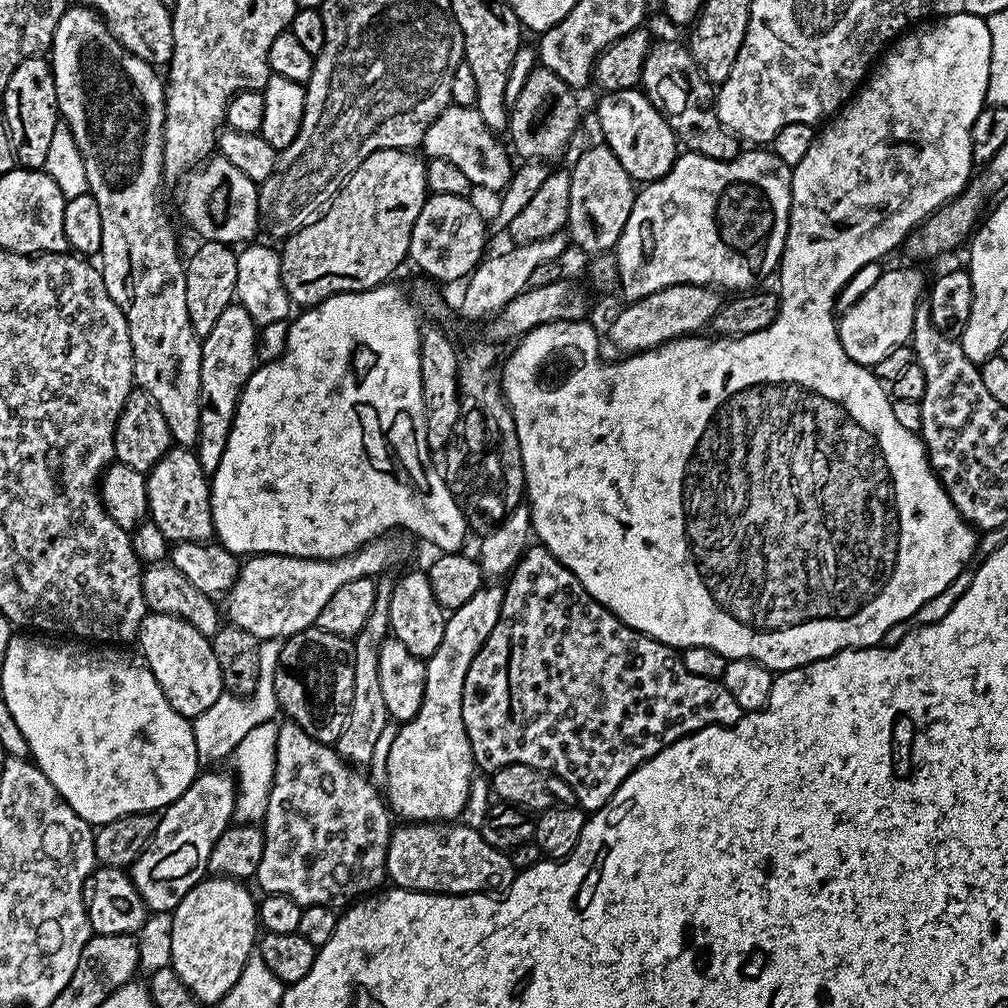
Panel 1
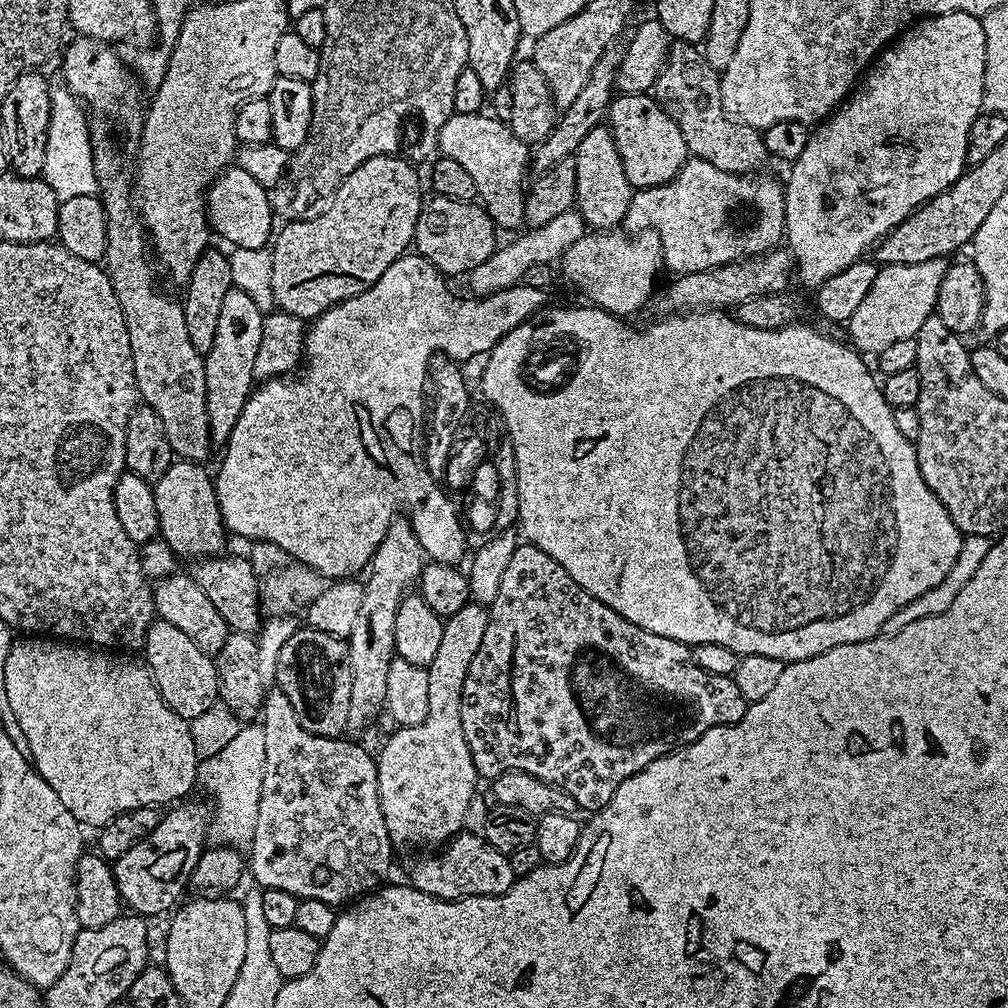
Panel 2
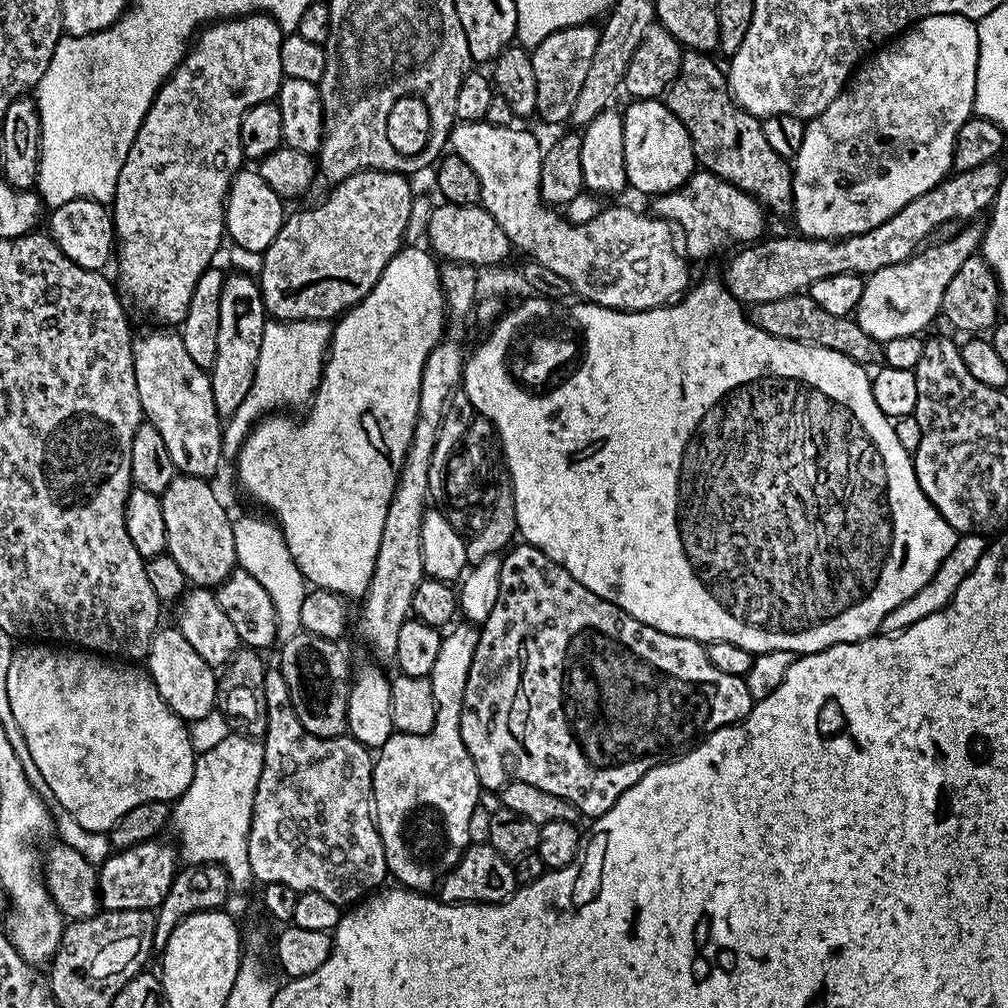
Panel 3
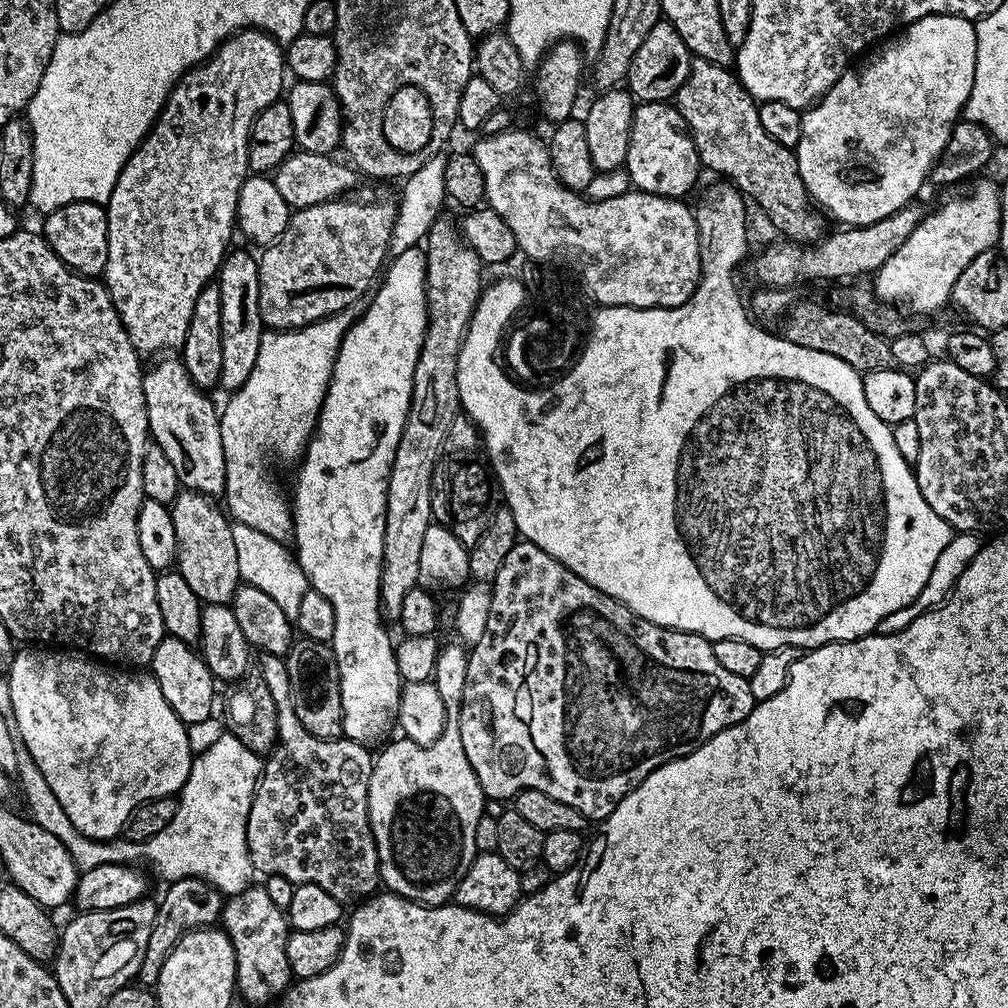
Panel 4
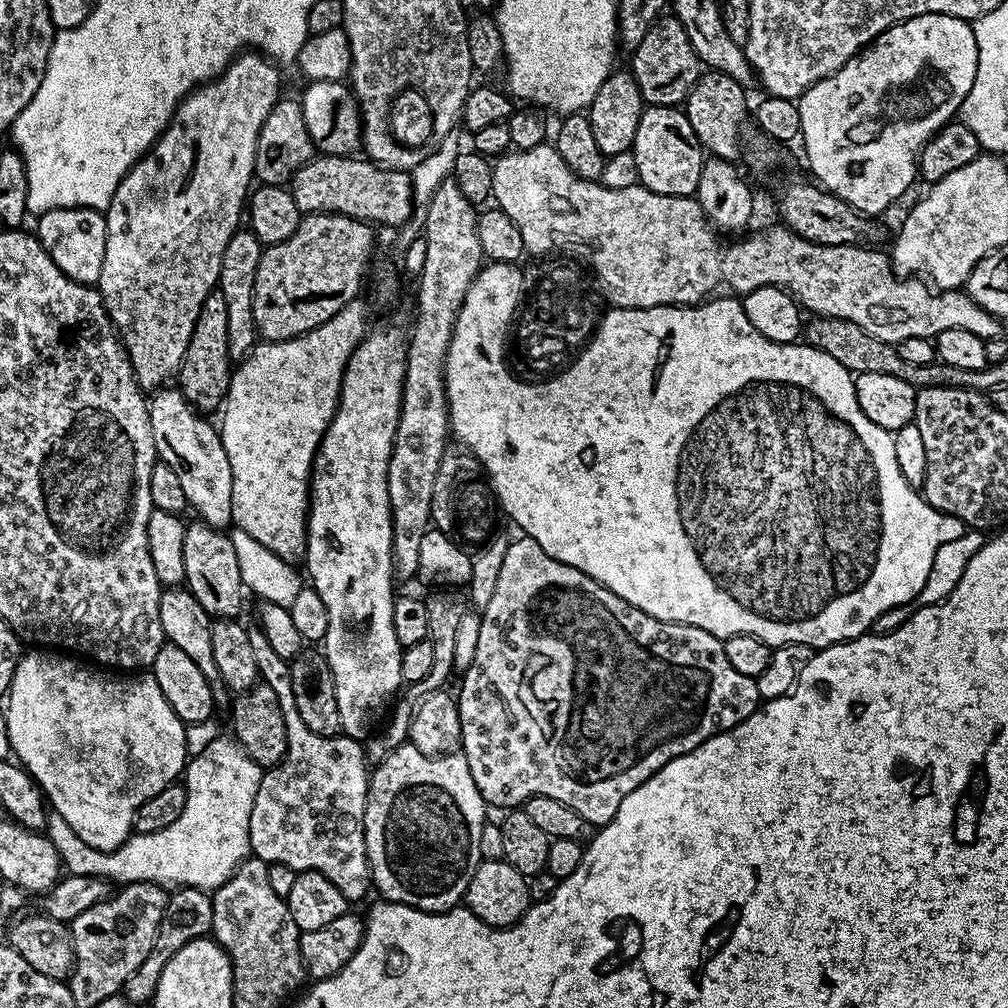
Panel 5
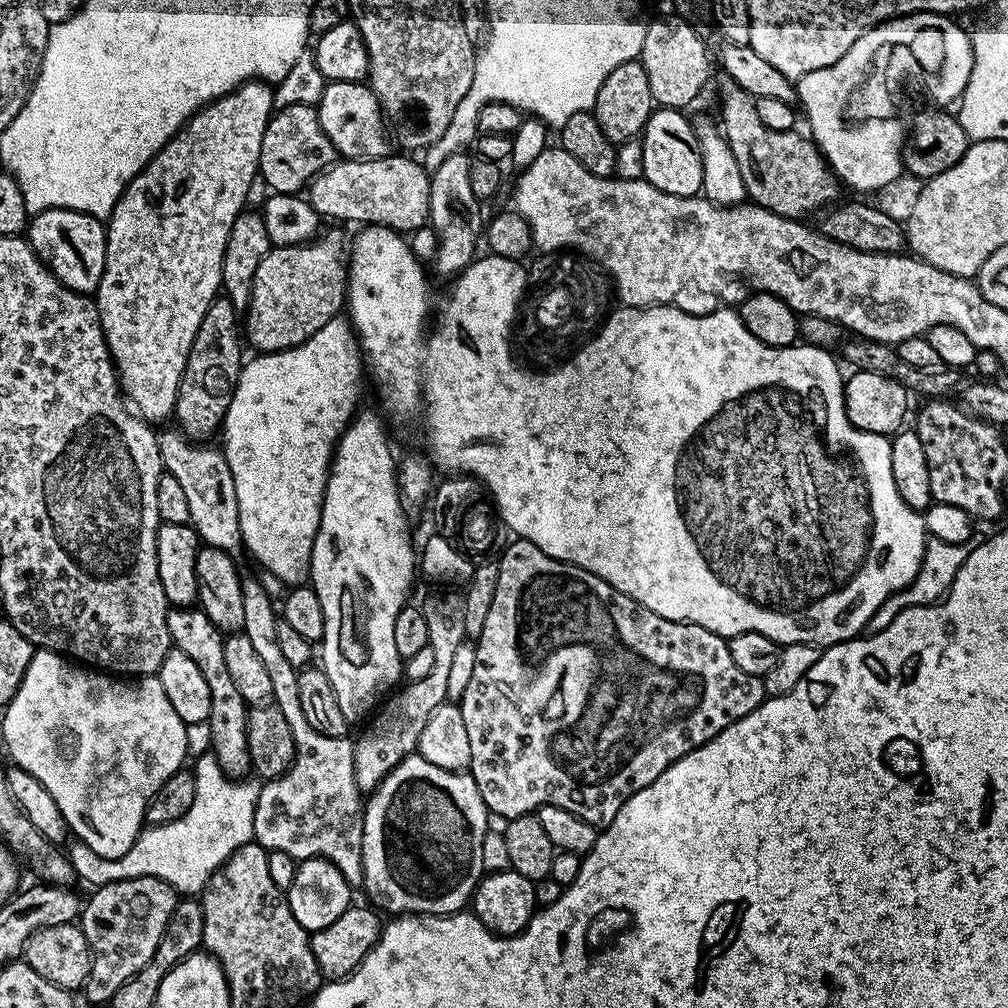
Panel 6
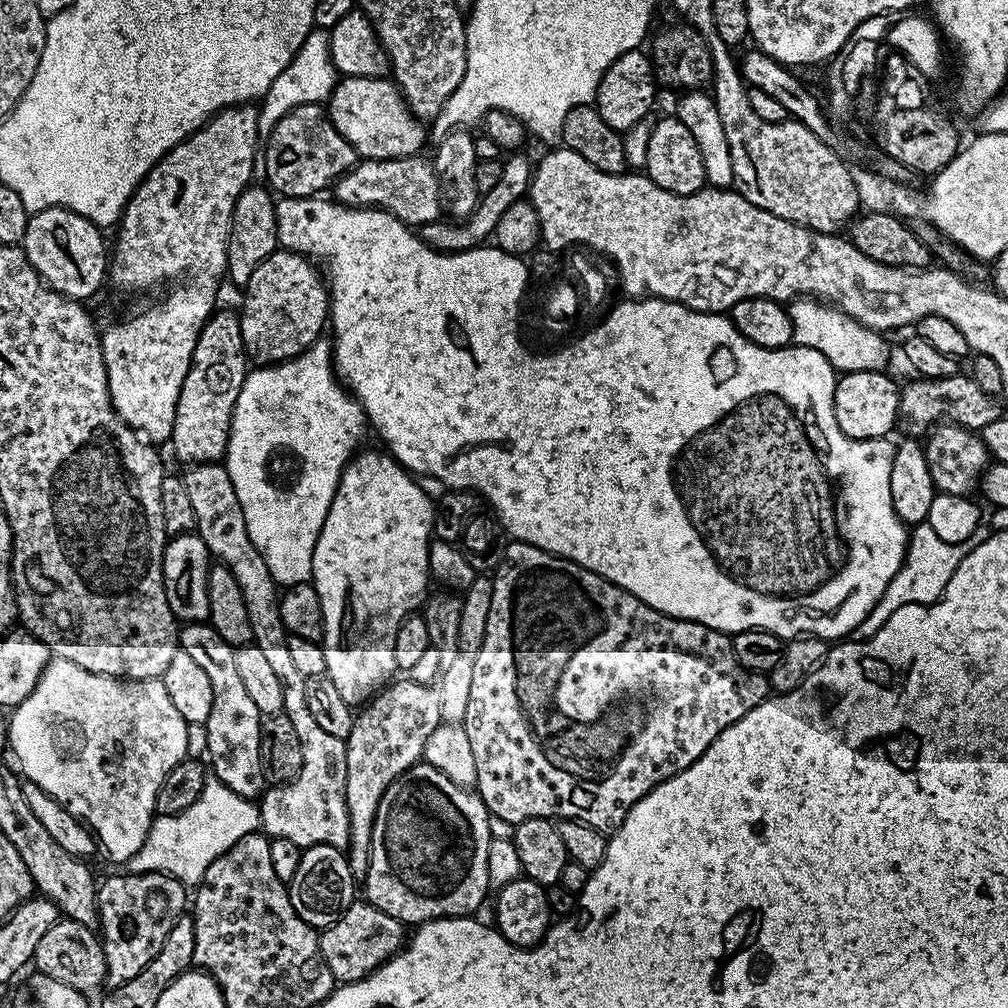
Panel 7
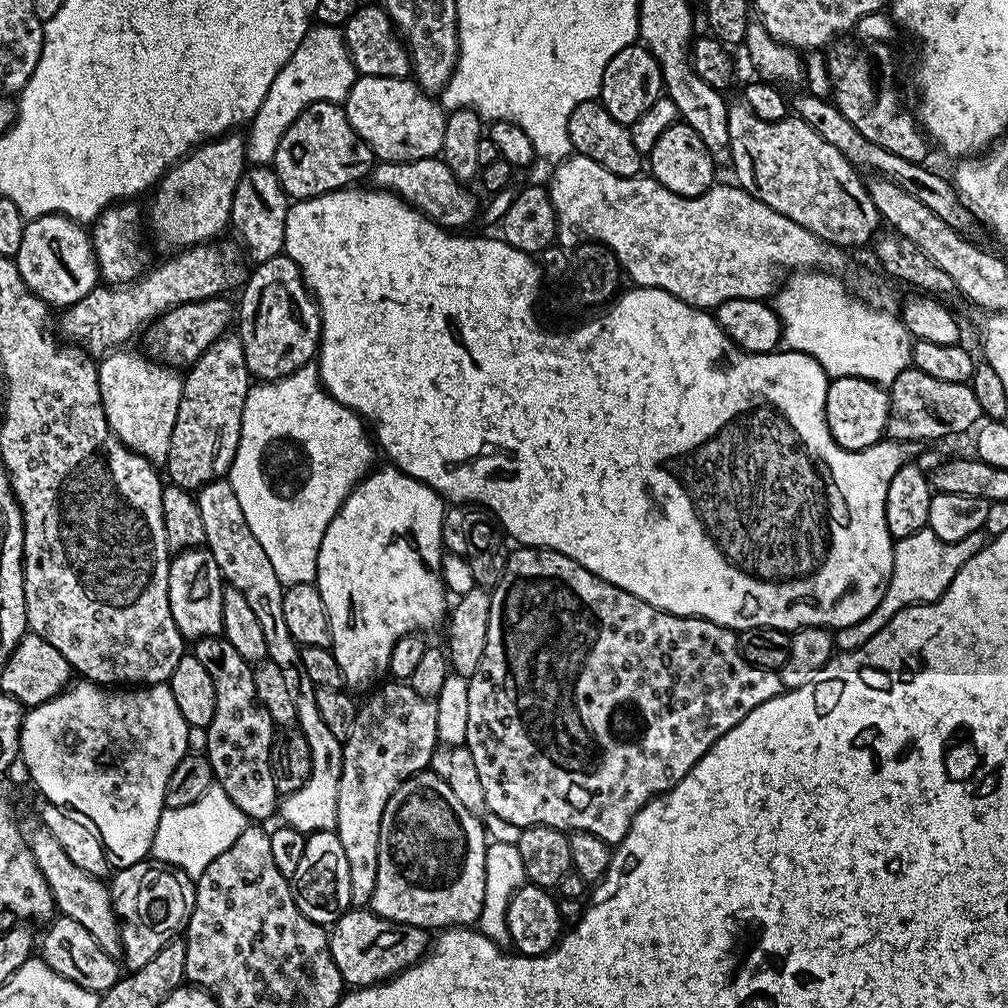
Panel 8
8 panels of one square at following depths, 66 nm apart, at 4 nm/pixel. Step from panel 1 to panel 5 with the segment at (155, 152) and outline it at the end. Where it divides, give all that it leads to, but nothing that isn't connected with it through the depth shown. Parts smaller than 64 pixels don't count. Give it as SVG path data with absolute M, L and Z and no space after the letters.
M164 386L155 393L156 396L147 401L150 430L156 443L156 454L159 463L170 466L182 485L188 499L188 508L196 511L201 521L212 528L227 529L232 524L232 495L234 494L234 478L230 474L230 458L226 458L226 450L220 441L217 425L212 424L207 415L193 408L192 403L180 393L179 387Z

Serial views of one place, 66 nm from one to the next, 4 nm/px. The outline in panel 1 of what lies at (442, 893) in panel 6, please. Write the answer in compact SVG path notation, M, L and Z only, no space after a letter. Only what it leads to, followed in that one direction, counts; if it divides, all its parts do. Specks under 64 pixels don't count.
M499 583L480 588L466 606L458 606L458 610L450 613L442 646L426 661L426 694L422 706L413 720L396 728L396 737L386 758L382 788L389 809L395 815L397 812L401 821L452 822L464 811L472 789L474 761L462 722L462 686L466 686L470 662L474 662L490 630L498 626L504 588L496 584Z

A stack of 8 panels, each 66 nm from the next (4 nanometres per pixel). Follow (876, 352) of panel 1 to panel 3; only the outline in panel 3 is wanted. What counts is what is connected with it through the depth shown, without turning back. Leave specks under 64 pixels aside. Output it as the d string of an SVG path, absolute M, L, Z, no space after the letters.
M972 226L961 227L964 229L949 240L937 239L932 242L937 244L929 243L906 262L886 266L864 280L864 289L855 308L854 318L858 326L870 334L870 338L883 342L890 338L914 336L923 333L923 328L935 316L941 315L942 298L946 294L946 286L950 286L950 278L958 274L958 266L962 266L966 258L977 255L982 244L981 229L968 227Z

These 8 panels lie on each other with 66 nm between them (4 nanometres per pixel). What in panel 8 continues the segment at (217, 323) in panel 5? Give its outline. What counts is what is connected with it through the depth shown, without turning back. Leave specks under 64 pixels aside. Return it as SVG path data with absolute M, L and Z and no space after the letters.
M225 334L215 340L187 372L183 377L182 402L178 406L174 434L170 434L166 471L171 483L199 490L210 482L225 479L232 469L234 454L238 454L242 406L250 387L246 354L239 335Z

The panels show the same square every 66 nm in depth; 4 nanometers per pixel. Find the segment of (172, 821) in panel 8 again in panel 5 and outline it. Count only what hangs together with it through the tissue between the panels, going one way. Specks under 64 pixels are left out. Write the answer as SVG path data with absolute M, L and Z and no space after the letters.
M221 734L202 754L187 761L182 773L186 806L166 830L136 832L122 846L107 852L90 846L90 842L82 842L70 824L51 811L45 821L45 833L58 850L65 871L71 875L117 880L115 883L120 886L150 882L172 890L200 888L211 893L224 885L249 855L250 810L254 810L254 794L258 794L261 775L261 768L244 753L243 746Z

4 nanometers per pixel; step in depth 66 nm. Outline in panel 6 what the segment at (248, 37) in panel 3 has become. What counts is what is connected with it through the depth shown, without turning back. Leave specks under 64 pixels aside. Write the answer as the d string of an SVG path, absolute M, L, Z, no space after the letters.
M247 80L240 87L224 96L204 105L188 123L172 137L172 141L160 151L151 162L126 185L124 193L118 198L110 219L106 224L106 258L100 284L96 287L94 299L100 315L100 325L104 331L104 340L108 344L108 353L112 355L112 365L116 367L116 379L120 382L120 391L126 397L127 403L143 419L149 422L164 420L176 411L176 395L182 382L182 374L186 370L186 358L190 354L190 346L198 334L198 326L202 326L202 317L206 310L218 299L222 285L222 258L226 254L226 246L230 238L230 230L234 226L234 218L245 211L248 191L252 183L257 183L260 171L260 155L262 154L262 134L266 134L268 119L274 111L274 88L263 80Z

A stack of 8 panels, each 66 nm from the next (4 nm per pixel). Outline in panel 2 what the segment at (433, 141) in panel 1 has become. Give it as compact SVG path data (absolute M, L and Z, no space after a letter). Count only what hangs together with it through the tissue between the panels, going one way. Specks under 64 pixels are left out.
M454 114L446 126L442 126L438 148L443 155L459 162L470 174L470 178L474 178L479 203L487 208L493 224L501 229L519 229L525 223L524 172L526 176L530 168L530 148L512 133L505 121L491 114Z

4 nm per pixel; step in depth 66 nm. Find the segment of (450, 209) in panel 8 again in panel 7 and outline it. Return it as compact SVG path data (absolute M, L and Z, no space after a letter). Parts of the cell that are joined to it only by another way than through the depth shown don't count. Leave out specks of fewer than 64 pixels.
M419 155L403 156L397 160L361 159L336 181L335 199L350 208L382 208L409 226L441 219L442 197L435 167L420 159Z

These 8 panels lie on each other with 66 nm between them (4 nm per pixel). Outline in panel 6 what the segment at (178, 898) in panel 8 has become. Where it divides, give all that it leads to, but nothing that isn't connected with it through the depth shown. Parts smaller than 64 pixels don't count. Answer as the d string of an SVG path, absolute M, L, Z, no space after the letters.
M149 876L101 884L93 892L96 893L86 900L78 917L92 951L90 974L82 992L88 995L90 1003L107 1005L114 990L138 974L138 970L150 962L150 954L158 950L158 942L166 931L166 922L170 922L178 893L166 882Z

